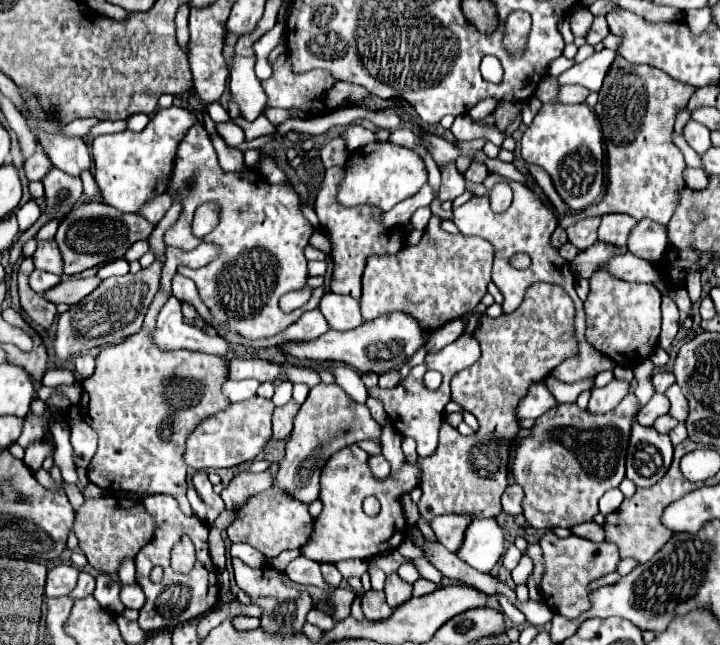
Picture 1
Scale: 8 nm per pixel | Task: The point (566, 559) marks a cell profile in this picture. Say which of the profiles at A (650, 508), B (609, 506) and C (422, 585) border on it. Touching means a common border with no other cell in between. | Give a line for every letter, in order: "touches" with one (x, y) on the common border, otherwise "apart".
A: touches (615, 547)
B: apart
C: apart

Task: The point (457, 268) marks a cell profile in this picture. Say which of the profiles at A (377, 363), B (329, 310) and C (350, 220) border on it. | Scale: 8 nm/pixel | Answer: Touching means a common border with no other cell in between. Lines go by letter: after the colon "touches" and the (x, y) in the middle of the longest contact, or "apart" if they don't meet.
A: touches (402, 312)
B: touches (360, 311)
C: touches (366, 263)

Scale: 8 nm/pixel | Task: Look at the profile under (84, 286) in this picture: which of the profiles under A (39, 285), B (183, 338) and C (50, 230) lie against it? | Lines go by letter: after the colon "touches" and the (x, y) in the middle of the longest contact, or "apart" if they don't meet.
A: touches (53, 286)
B: apart
C: apart

